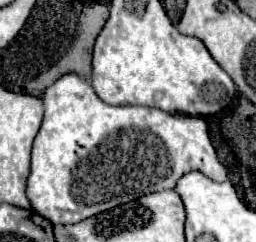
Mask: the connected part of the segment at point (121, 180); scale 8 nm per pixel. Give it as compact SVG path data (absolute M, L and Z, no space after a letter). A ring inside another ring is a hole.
M66 74L46 88L42 102L44 122L34 138L26 194L32 202L32 210L52 224L76 224L130 200L142 198L144 194L172 190L176 188L176 182L192 170L206 174L214 182L228 180L228 172L216 156L208 126L202 118L168 114L148 106L110 106L102 102L94 88L76 74Z

